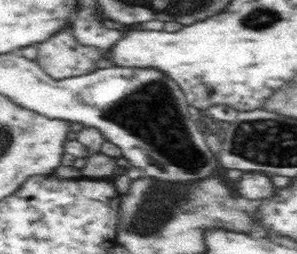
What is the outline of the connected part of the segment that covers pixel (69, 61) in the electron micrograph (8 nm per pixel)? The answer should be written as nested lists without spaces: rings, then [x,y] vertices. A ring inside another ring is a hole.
[[[70,27],[36,47],[44,47],[35,61],[53,81],[92,73],[96,69],[96,61],[104,57],[104,50],[100,47],[78,43]]]

